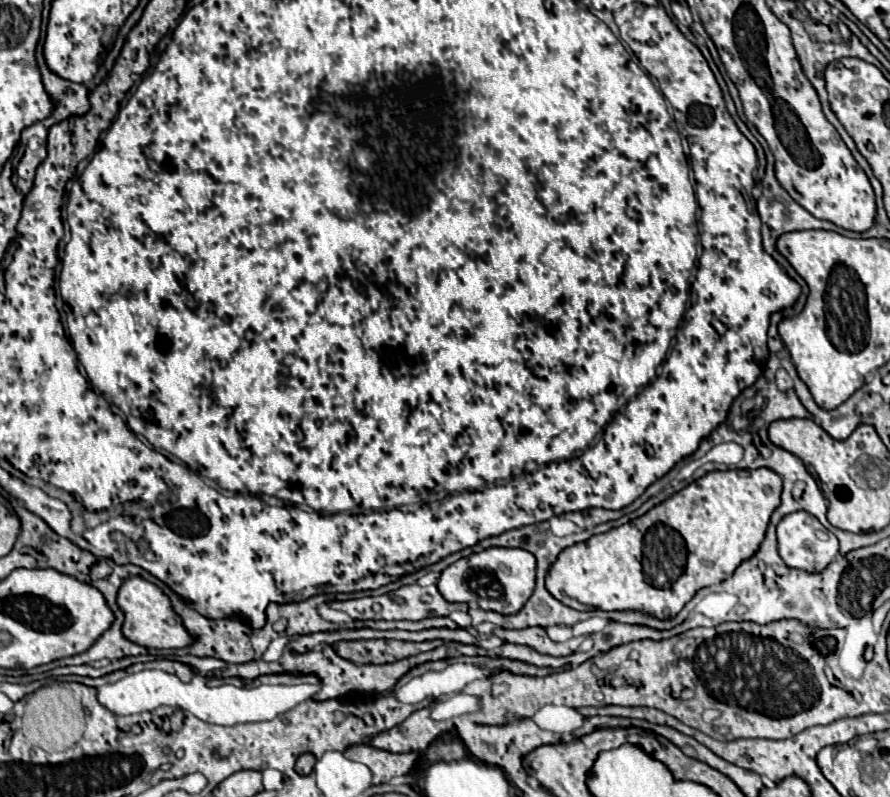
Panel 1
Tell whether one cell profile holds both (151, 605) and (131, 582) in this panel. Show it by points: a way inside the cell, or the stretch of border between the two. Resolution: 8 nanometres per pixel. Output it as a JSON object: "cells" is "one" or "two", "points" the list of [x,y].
{"cells":"one","points":[[148,604]]}

